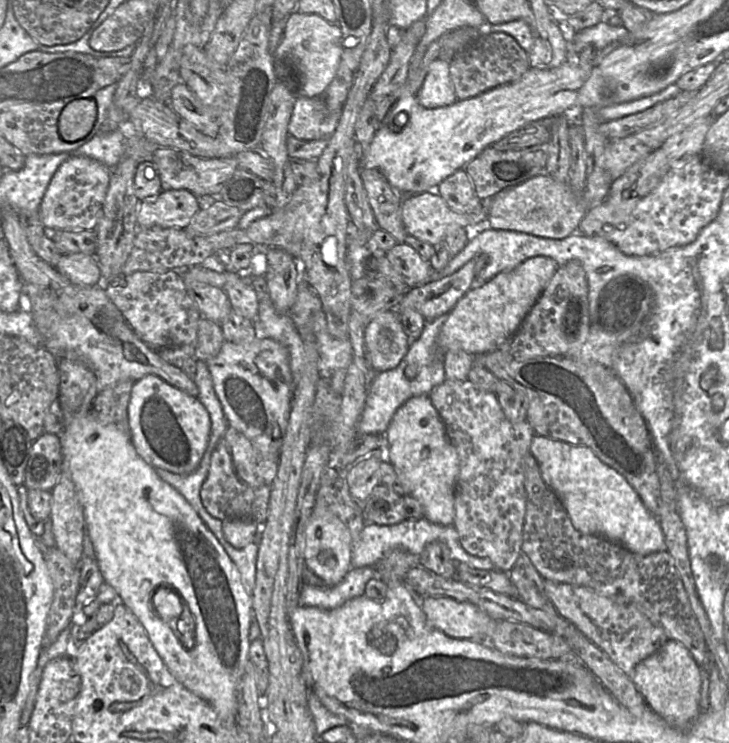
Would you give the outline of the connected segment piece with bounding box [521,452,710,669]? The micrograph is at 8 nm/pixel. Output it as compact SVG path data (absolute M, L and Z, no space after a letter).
M530 452L524 456L524 475L526 511L521 553L528 556L541 577L583 587L634 606L661 627L668 639L684 646L697 665L708 669L705 638L671 555L666 551L635 554L602 537L577 531L560 499L543 481L539 465Z

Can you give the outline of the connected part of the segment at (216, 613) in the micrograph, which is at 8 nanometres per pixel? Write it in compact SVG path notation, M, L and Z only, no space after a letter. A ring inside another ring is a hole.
M60 409L60 423L61 430L58 433L58 436L61 445L63 463L65 464L65 470L71 475L79 501L82 505L85 531L92 542L95 558L103 576L104 583L109 584L117 592L119 602L127 606L140 624L144 627L153 647L171 674L190 692L210 703L217 712L224 726L233 727L237 720L237 687L243 674L245 665L250 659L250 641L248 639L248 635L252 615L252 595L246 591L244 585L242 584L239 570L228 556L220 542L194 511L188 501L174 487L162 480L157 475L154 467L147 464L141 457L139 457L129 437L114 426L100 422L91 413L91 411L62 414ZM161 587L172 588L175 590L192 613L193 622L190 621L188 623L185 618L182 618L183 623L181 625L184 636L187 632L187 628L185 626L193 629L195 644L191 649L183 646L179 640L179 634L178 636L174 634L172 628L167 622L168 620L162 619L152 606L152 594L157 588Z

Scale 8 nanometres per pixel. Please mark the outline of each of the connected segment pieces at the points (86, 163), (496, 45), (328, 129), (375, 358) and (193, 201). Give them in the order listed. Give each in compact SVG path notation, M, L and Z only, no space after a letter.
M72 157L72 158L68 159L66 162L64 162L60 166L60 168L57 170L55 175L53 176L53 178L46 190L46 193L43 197L41 205L40 205L40 218L45 226L45 228L49 229L49 231L51 231L51 233L53 233L54 231L57 231L57 230L72 231L72 232L73 231L83 231L83 230L94 230L99 222L101 215L102 215L102 209L103 209L103 205L104 205L104 202L106 199L106 193L107 193L108 187L109 187L111 172L112 172L111 168L109 168L95 160L87 158L87 157Z
M490 33L480 36L450 59L450 77L457 101L475 96L520 79L530 68L529 54L511 36Z
M323 95L298 96L288 124L288 134L299 140L329 139L341 112L331 113Z
M395 310L379 313L364 327L366 360L375 373L399 365L408 350L408 339Z
M186 189L168 190L161 192L151 200L144 200L137 210L138 227L147 228L160 226L185 230L191 223L193 217L199 210L197 197Z

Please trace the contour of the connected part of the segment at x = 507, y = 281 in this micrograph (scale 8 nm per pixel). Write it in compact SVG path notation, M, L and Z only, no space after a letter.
M537 256L510 271L497 274L480 287L470 289L448 313L440 329L437 346L441 352L461 349L478 355L506 344L517 332L558 268L558 263L552 258Z

